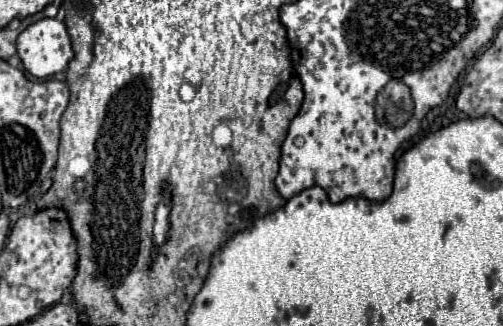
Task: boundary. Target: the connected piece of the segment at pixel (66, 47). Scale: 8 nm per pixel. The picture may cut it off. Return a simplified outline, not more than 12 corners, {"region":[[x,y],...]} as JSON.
{"region":[[44,18],[18,36],[34,78],[64,72],[74,58],[64,22]]}

